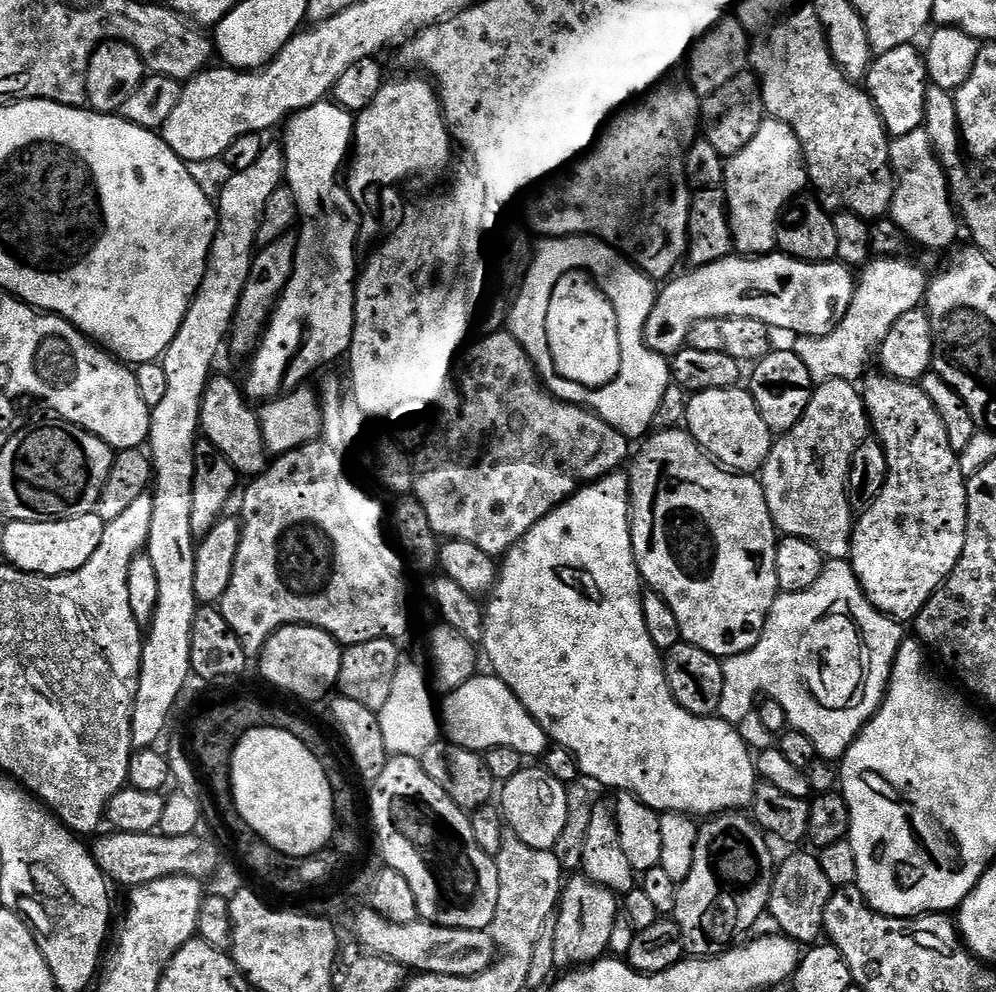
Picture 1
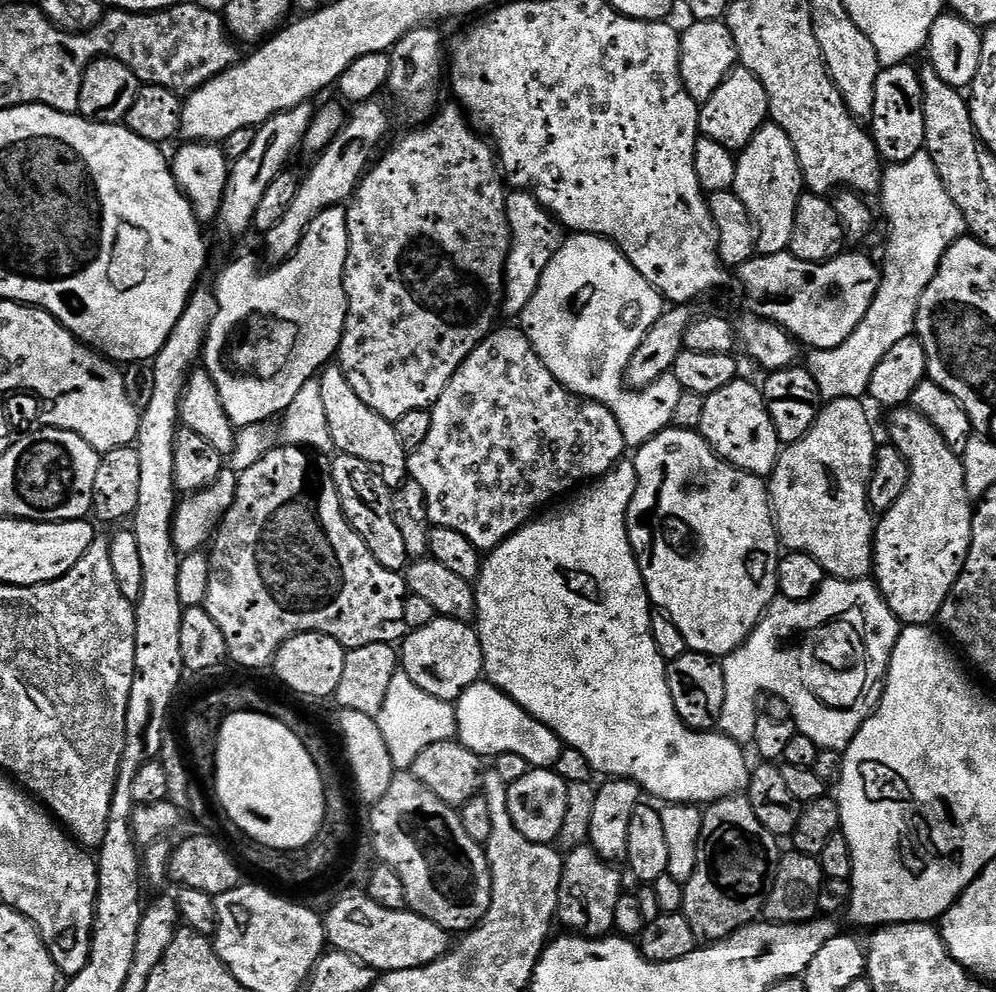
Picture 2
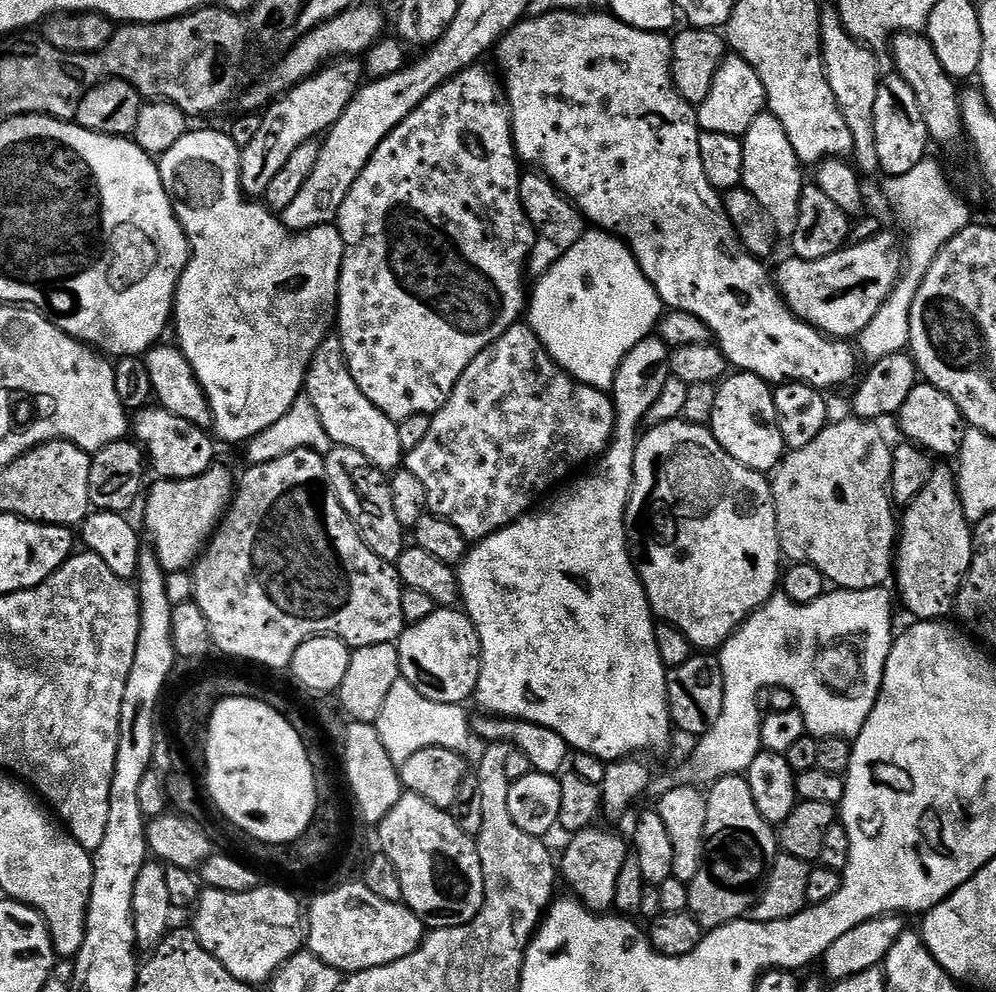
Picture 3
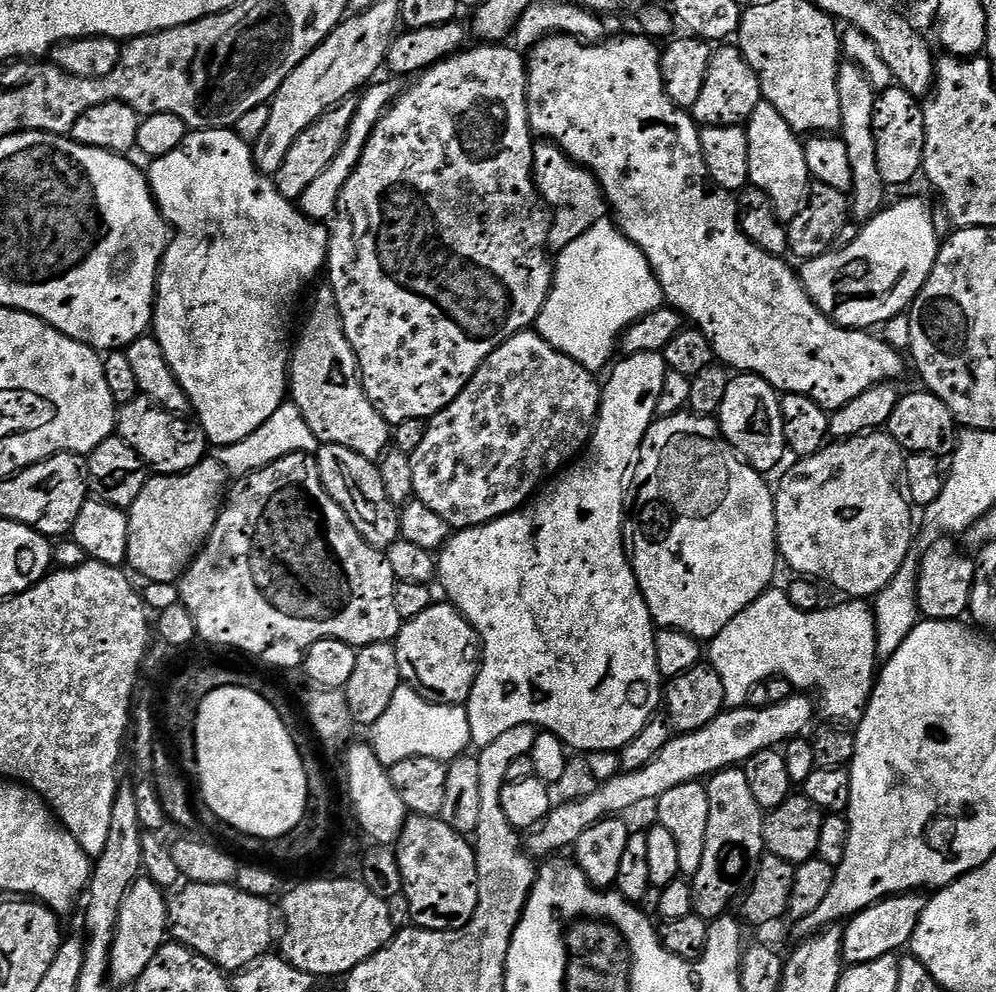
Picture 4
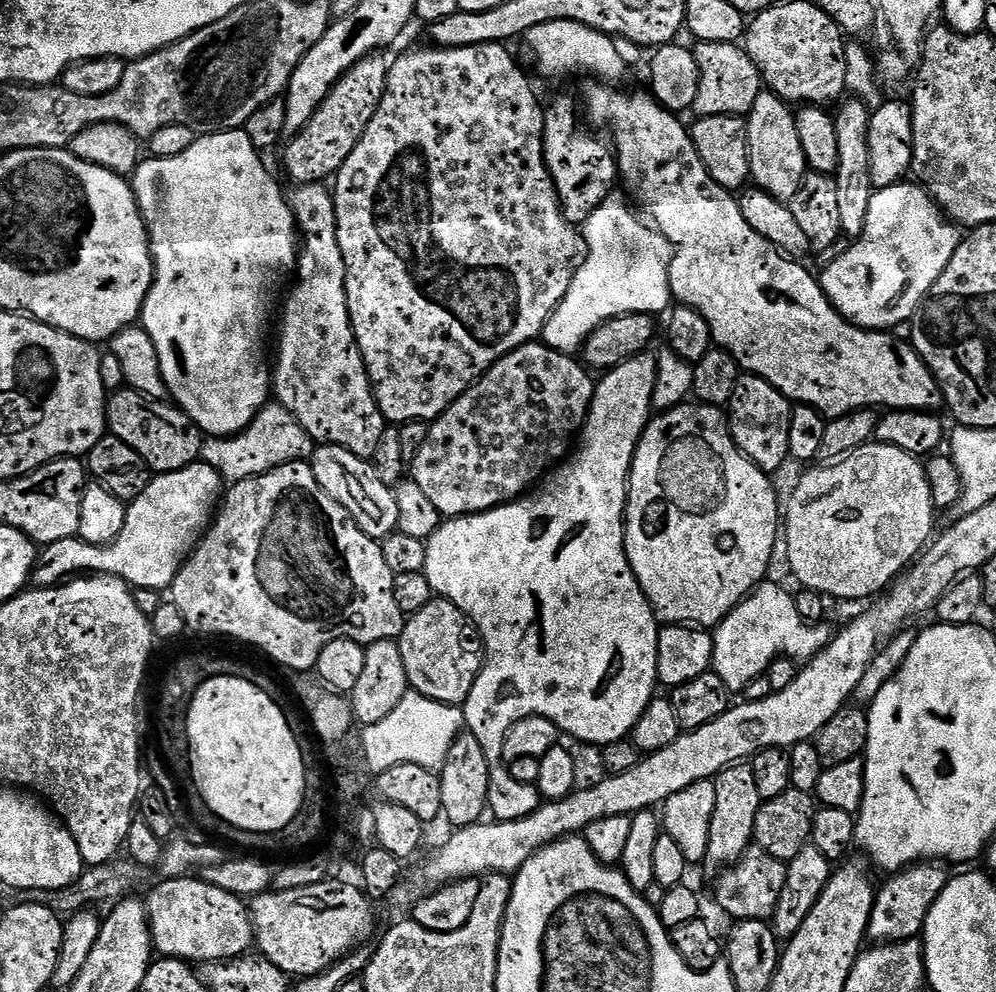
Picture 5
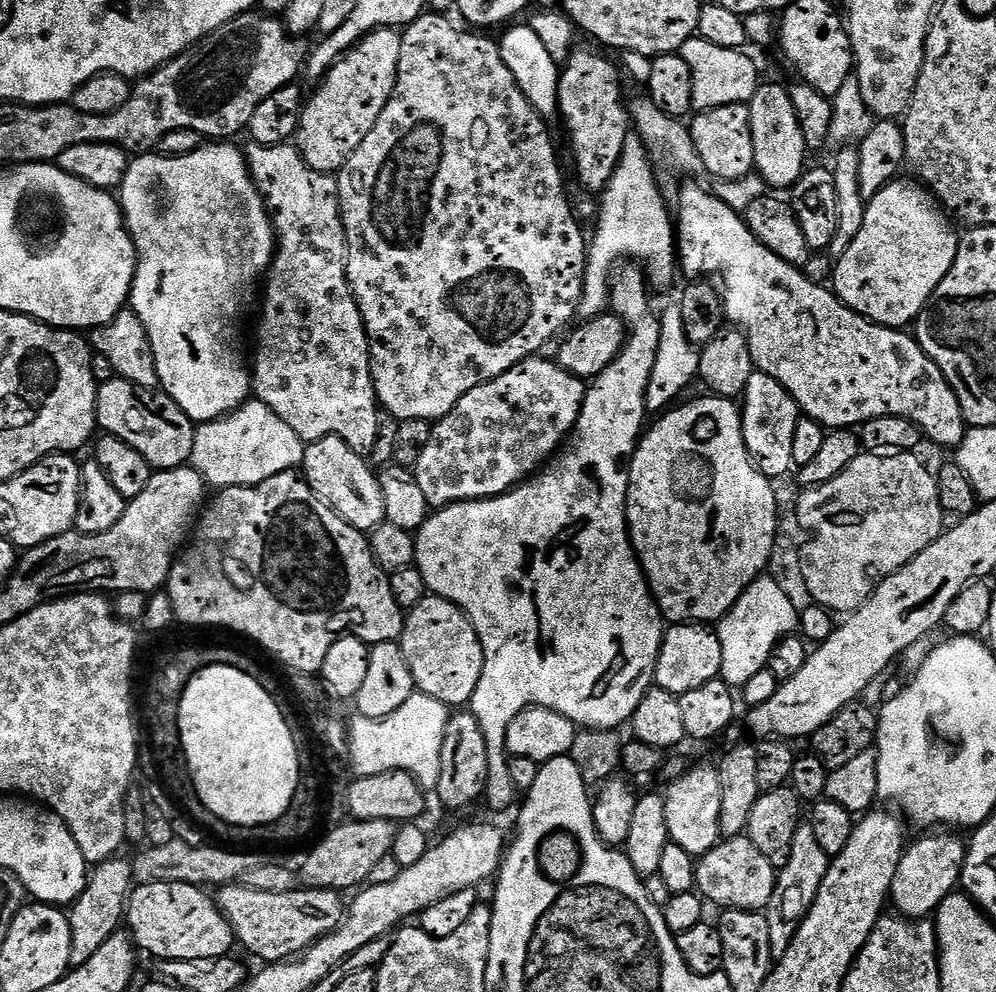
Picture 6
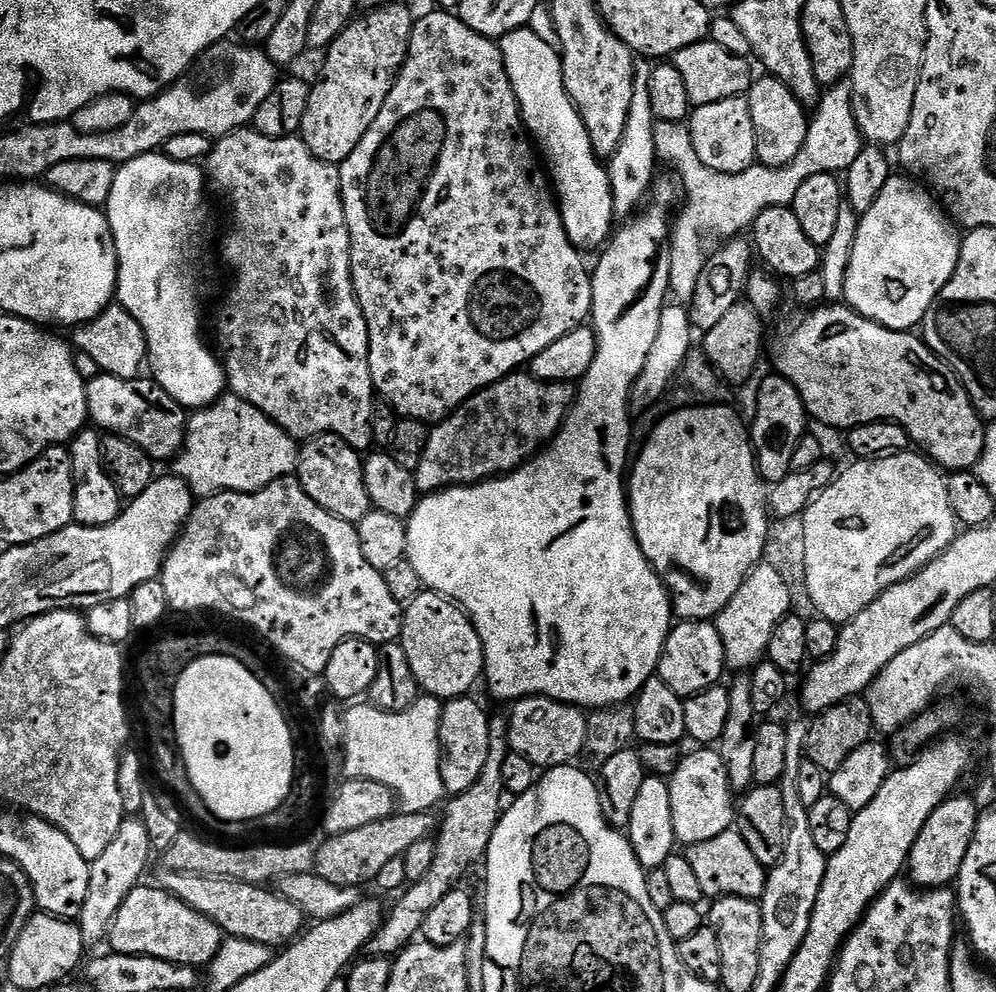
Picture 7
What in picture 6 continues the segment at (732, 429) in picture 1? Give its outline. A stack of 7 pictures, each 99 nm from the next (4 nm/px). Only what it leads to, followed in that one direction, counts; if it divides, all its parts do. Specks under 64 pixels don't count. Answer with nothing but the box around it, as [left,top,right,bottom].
[740,372,801,478]

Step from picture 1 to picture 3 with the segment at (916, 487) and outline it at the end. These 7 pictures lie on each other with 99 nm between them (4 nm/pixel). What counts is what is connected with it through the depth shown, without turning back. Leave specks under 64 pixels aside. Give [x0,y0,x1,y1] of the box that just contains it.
[894,467,973,622]

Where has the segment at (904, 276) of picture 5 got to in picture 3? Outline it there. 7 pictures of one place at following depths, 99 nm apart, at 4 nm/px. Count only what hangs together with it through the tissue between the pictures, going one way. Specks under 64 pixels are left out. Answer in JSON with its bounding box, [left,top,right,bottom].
[774,230,906,338]

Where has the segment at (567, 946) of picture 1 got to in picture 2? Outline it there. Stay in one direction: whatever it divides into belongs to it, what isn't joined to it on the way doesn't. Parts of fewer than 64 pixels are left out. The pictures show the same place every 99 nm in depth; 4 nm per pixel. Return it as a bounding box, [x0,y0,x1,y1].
[556,846,622,938]

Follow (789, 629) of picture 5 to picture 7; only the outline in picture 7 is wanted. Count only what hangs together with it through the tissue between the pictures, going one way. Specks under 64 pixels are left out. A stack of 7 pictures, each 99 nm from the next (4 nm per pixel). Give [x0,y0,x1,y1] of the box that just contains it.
[714,562,789,670]

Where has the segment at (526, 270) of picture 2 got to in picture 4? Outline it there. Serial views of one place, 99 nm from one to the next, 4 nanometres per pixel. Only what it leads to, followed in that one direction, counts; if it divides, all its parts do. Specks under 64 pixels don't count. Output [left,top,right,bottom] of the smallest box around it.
[532,139,610,254]

